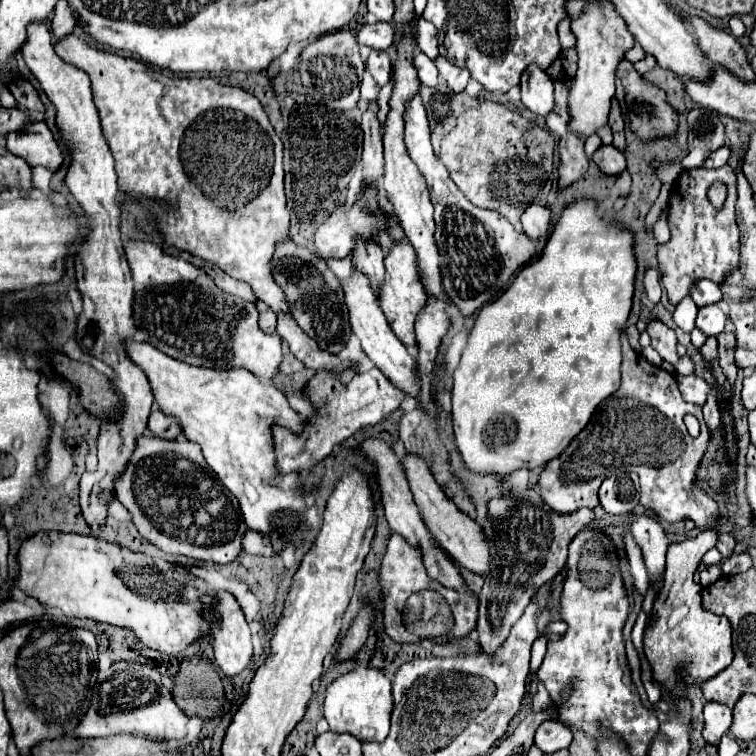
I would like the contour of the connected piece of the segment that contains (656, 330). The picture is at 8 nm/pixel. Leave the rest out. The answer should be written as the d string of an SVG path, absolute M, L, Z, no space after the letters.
M649 321L647 325L647 333L651 337L651 345L653 349L665 359L669 361L681 375L689 375L693 373L693 363L691 359L681 359L675 351L675 345L677 345L677 337L675 337L675 331L671 327L667 327L663 321Z

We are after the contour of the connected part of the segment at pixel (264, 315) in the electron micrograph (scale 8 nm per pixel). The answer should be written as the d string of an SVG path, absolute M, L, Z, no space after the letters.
M255 301L255 307L259 311L259 327L261 327L261 331L271 335L275 331L275 323L277 323L275 311L271 311L263 301Z

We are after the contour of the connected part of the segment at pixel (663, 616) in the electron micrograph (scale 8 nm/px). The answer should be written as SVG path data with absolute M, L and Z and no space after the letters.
M703 529L697 537L671 543L665 565L665 587L653 605L653 623L645 631L645 655L653 667L653 677L669 689L679 679L703 683L723 671L733 661L729 619L701 609L701 585L693 581L703 555L715 547L719 529Z

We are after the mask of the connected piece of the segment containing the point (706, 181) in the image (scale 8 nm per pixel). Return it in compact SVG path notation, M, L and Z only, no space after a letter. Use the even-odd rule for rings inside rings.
M725 165L721 169L689 169L679 175L673 185L669 199L669 229L671 239L665 245L659 245L657 259L659 269L663 271L663 285L669 293L673 305L683 299L695 279L711 279L721 281L727 273L731 273L739 263L739 229L735 223L735 171ZM715 181L725 181L729 187L729 195L721 209L713 207L707 193Z

